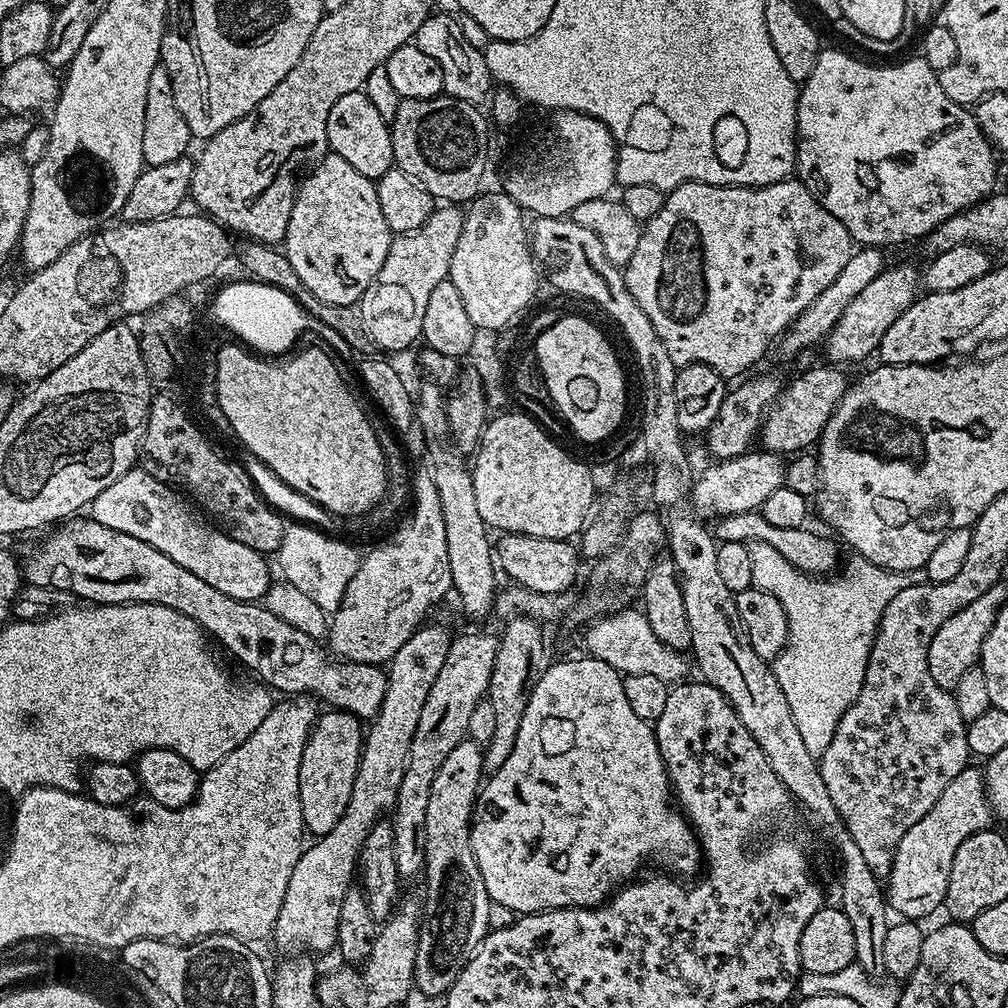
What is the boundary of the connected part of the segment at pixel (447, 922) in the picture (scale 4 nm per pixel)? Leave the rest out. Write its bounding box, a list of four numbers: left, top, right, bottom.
[412,738,492,997]

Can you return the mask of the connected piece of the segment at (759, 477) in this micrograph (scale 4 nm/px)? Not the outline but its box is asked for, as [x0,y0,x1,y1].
[690,450,785,518]

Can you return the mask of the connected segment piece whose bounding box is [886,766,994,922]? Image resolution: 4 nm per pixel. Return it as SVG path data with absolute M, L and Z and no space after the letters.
M975 766L964 768L962 774L958 774L946 790L942 790L938 802L934 802L926 815L906 830L902 842L898 842L892 868L886 877L886 903L889 909L897 917L913 922L923 921L923 916L931 912L939 913L946 898L946 886L950 886L950 866L954 866L958 846L962 846L966 838L985 831L993 820L983 771Z

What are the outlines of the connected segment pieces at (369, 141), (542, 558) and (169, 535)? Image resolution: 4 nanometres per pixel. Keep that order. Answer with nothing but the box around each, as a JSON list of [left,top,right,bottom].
[[326,90,394,182],[494,532,582,594],[90,468,274,602]]

